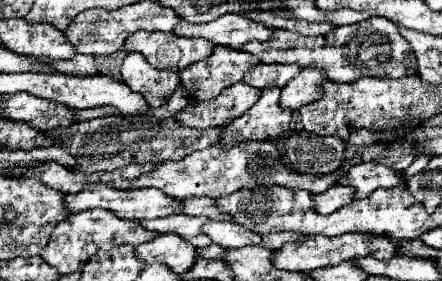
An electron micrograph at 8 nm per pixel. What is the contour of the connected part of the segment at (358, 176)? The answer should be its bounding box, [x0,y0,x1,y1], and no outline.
[340,163,404,199]

